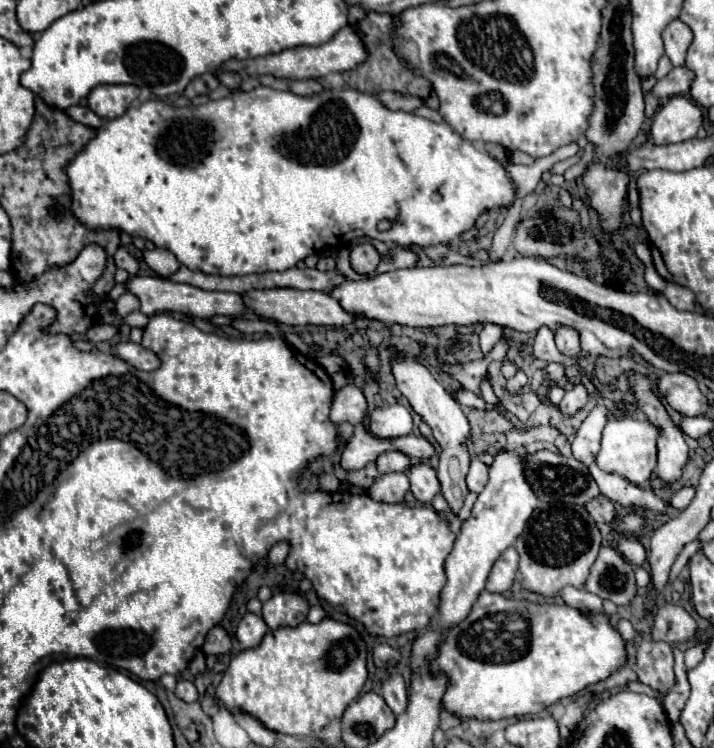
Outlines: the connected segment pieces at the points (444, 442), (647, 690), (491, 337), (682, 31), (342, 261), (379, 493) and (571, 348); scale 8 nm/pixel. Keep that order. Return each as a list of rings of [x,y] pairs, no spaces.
[[[400,354],[400,356],[392,358],[392,374],[396,378],[398,390],[408,398],[414,412],[420,414],[424,418],[424,422],[434,430],[434,438],[442,446],[438,480],[442,484],[442,496],[448,500],[448,504],[452,506],[452,512],[456,514],[462,508],[464,498],[468,494],[466,480],[464,480],[466,472],[468,472],[468,464],[470,464],[470,456],[466,450],[466,440],[470,436],[468,418],[464,416],[460,404],[444,390],[444,386],[412,354]]]
[[[630,682],[626,688],[628,688],[628,690],[632,690],[632,692],[642,692],[642,694],[654,696],[658,702],[662,702],[662,698],[664,698],[658,690],[652,690],[650,686],[646,686],[646,684],[642,684],[642,682]]]
[[[484,324],[482,332],[480,332],[480,348],[482,352],[490,352],[490,348],[500,340],[504,328],[498,324]]]
[[[672,20],[666,26],[662,38],[666,46],[666,56],[672,60],[674,66],[682,66],[686,62],[686,52],[692,44],[692,30],[682,20]]]
[[[344,247],[342,250],[338,250],[338,256],[336,256],[336,270],[338,270],[344,278],[348,278],[348,280],[360,280],[362,275],[350,268],[350,248],[351,247]]]
[[[392,472],[392,474],[382,474],[372,484],[368,494],[378,502],[402,502],[408,490],[410,490],[408,474],[406,472]]]
[[[558,326],[556,328],[556,346],[562,354],[576,358],[580,354],[580,334],[572,326]]]

